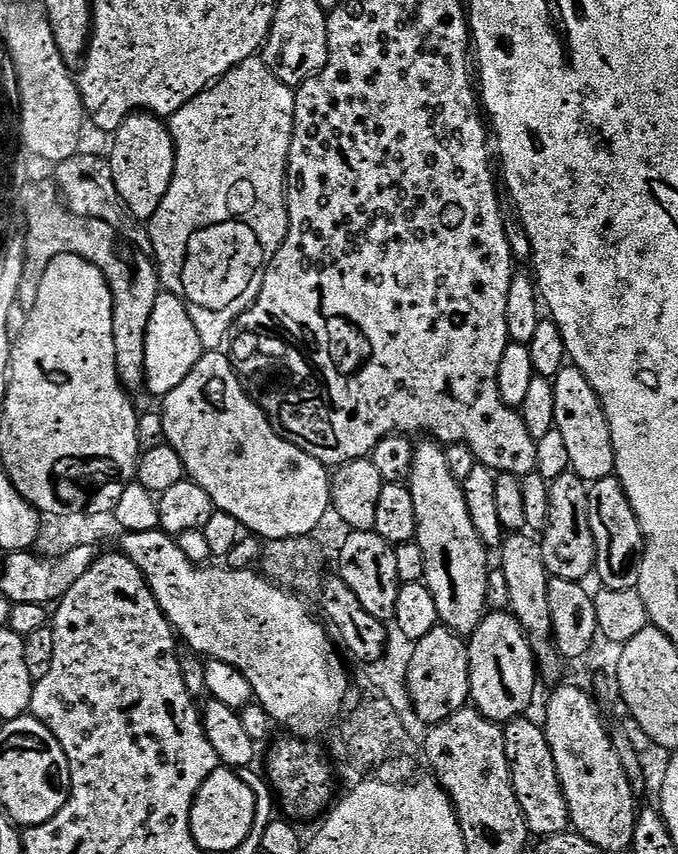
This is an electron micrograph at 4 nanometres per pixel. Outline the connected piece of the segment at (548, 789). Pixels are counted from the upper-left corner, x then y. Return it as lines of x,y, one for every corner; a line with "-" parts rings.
528,718
514,720
507,725
506,739
512,762
512,781
520,809
524,812
524,820
528,823
529,833
533,837
544,836
540,838
563,837
560,835
569,830
572,814
564,797
564,787
560,785
558,770
554,766
554,754
550,750
550,742
543,727
539,723
531,724

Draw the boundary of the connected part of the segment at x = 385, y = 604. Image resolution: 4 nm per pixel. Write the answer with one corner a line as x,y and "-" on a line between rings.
374,530
349,531
347,535
344,545
340,548
338,576
357,595
358,601
365,607
366,612
383,622
395,621
398,596
402,587
398,574
396,548
383,540

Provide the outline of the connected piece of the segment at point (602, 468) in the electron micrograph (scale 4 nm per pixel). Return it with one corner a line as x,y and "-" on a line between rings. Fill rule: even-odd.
566,366
555,378
554,390
555,431
562,434
562,443
570,453
569,469
586,482
595,482
613,475
616,470
614,458
614,442
610,438
610,422
602,410
602,402
598,394
594,394
594,386
586,382
586,374
574,366

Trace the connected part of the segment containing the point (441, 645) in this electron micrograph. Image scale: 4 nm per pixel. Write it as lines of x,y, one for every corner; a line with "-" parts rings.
438,626
426,639
415,641
411,656
406,685
415,716
417,714
425,720
428,726
435,726
469,707
472,695
470,658
463,635
453,632
451,628

